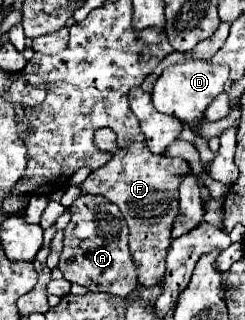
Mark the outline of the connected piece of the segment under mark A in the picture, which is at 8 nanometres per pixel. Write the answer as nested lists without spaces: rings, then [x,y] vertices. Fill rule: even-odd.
[[[79,195],[69,207],[69,213],[71,213],[71,221],[67,223],[63,231],[65,233],[63,251],[59,259],[59,269],[63,271],[63,277],[71,283],[87,287],[89,291],[103,291],[111,295],[129,295],[131,291],[135,291],[139,283],[137,283],[135,265],[129,255],[129,247],[127,247],[127,221],[123,213],[119,211],[119,207],[99,195]]]

